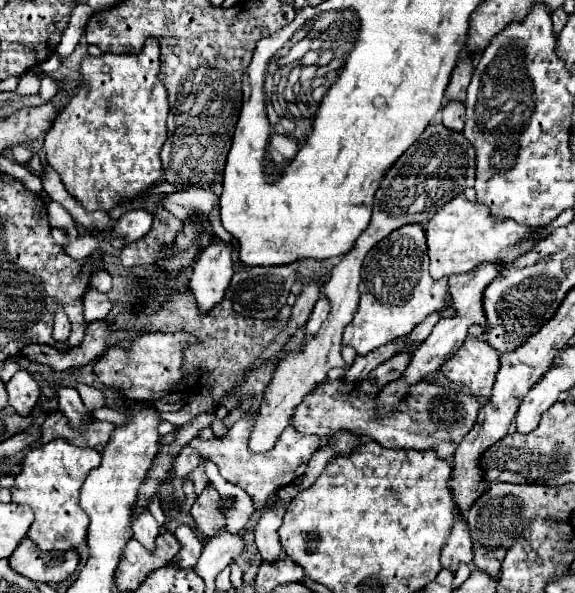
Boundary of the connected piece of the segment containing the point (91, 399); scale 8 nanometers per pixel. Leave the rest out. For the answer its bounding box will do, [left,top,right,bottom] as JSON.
[74,383,108,411]

